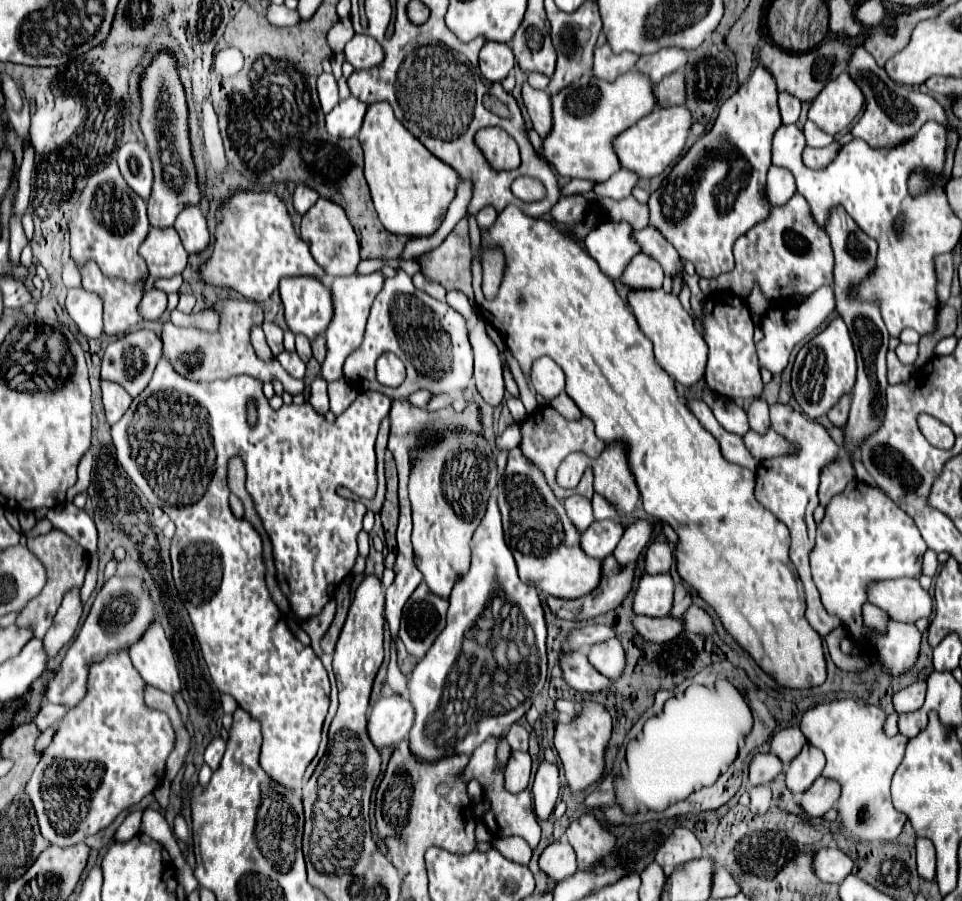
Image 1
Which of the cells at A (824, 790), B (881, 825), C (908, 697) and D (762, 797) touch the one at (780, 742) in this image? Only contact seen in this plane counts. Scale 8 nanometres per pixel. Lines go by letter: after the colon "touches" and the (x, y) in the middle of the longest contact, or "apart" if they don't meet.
A: apart
B: touches (803, 734)
C: apart
D: apart

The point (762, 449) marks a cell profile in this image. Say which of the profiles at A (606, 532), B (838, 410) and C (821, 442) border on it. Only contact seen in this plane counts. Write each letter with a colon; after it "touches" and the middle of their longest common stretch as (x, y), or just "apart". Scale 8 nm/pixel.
A: apart
B: apart
C: touches (785, 440)

